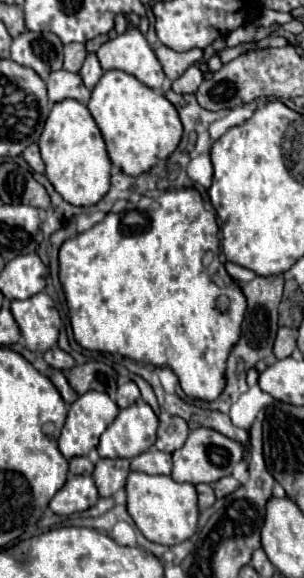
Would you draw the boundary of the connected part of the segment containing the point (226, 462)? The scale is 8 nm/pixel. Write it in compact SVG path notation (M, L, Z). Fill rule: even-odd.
M198 427L188 435L184 447L172 453L172 459L174 459L174 467L172 467L172 479L174 481L192 483L192 485L214 483L214 481L232 473L234 465L242 459L242 445L238 441L224 437L222 433L218 433L214 429Z

